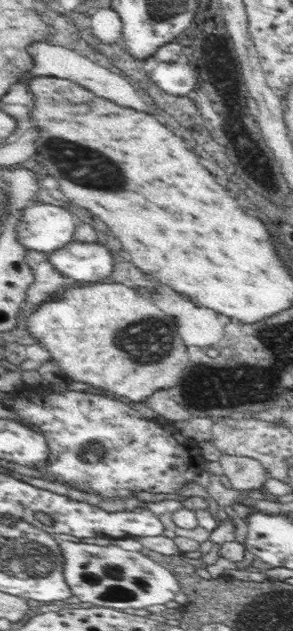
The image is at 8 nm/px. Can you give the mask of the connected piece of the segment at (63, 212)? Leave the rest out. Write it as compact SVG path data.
M36 202L22 211L16 227L16 239L28 251L50 255L73 242L78 222L70 210Z

